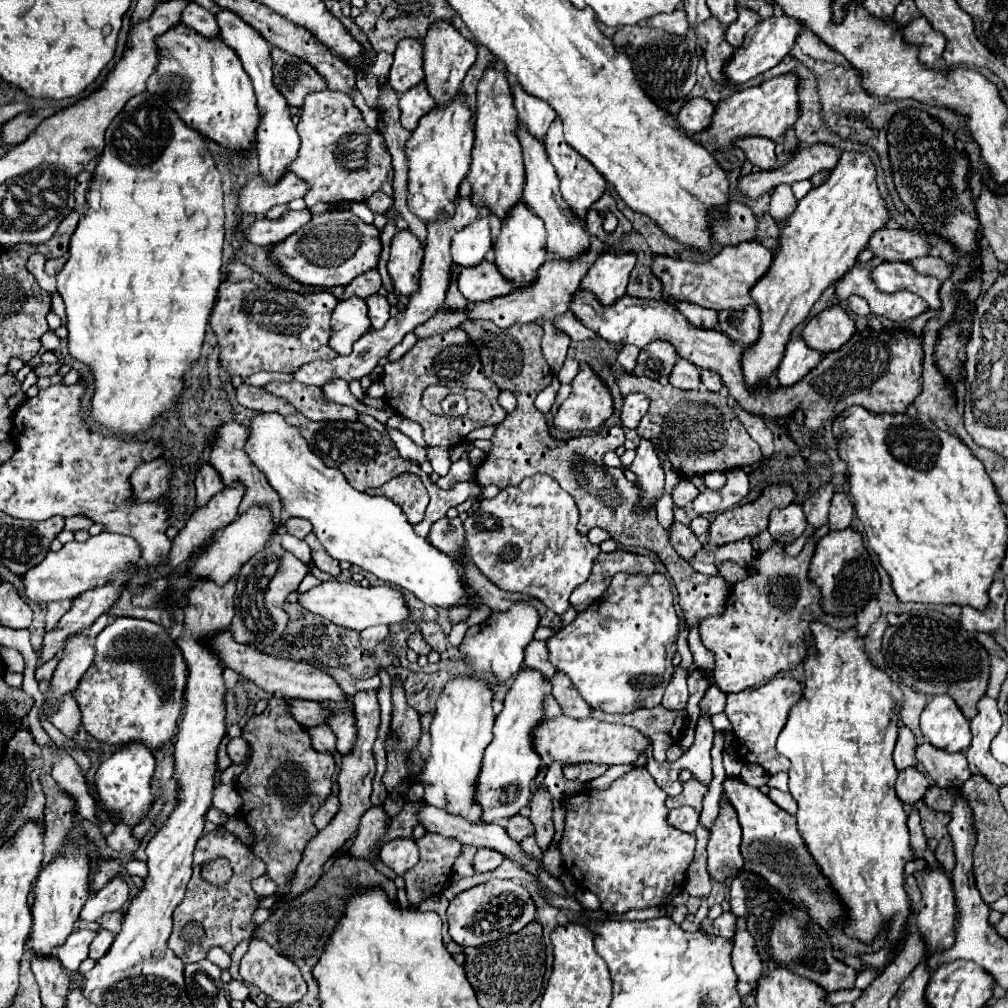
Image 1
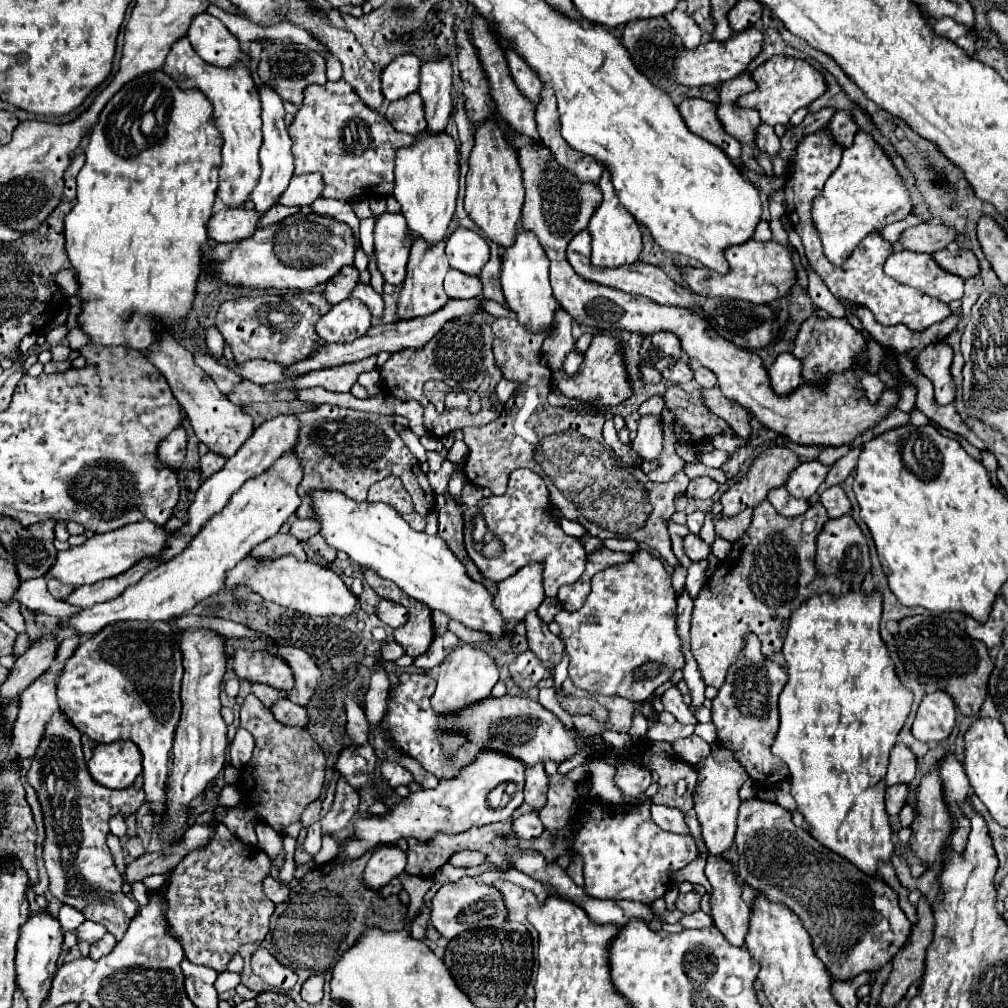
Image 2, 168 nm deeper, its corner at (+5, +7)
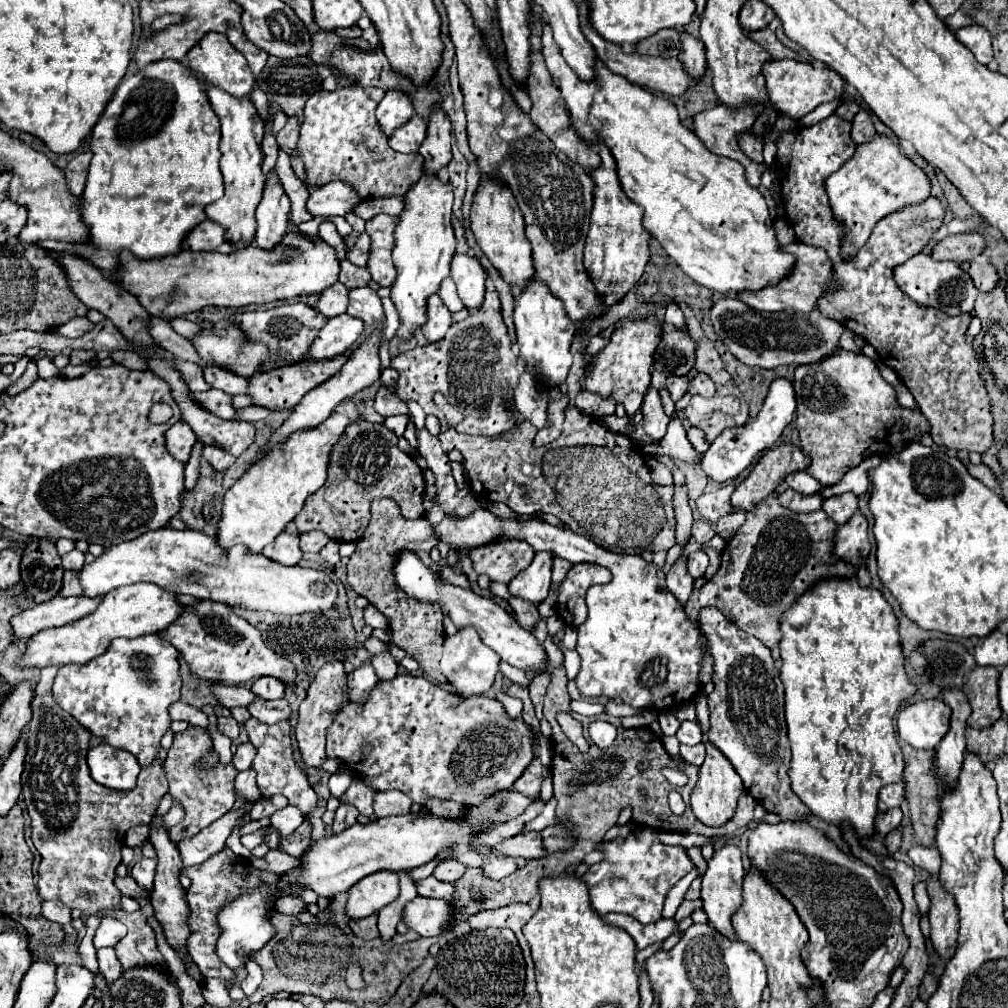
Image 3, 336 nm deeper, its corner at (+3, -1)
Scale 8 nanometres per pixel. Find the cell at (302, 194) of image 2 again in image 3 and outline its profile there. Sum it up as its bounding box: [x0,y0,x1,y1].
[307,181,363,217]

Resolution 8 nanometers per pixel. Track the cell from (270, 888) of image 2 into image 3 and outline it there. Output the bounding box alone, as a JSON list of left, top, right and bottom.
[277,897,307,915]

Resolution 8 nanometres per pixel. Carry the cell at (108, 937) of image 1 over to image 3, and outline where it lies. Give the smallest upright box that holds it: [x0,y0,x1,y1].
[97,947,123,983]

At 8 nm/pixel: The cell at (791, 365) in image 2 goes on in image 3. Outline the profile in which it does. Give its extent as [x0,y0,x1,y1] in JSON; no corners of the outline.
[701,379,795,483]

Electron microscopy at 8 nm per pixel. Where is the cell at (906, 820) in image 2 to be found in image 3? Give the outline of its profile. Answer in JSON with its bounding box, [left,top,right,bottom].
[885,829,901,855]

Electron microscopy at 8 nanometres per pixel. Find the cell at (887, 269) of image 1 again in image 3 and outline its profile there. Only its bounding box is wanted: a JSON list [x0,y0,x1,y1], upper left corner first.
[895,253,977,315]

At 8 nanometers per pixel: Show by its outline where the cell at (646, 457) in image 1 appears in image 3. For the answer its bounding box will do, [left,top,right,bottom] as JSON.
[641,387,669,439]

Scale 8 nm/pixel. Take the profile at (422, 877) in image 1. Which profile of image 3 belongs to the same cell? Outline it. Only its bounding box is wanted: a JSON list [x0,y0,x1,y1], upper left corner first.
[493,831,547,859]

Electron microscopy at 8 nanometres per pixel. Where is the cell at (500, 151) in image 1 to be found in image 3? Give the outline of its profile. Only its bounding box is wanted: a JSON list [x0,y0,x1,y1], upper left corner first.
[469,177,535,289]

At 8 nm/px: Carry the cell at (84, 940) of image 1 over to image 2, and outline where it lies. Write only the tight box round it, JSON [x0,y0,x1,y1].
[75,921,107,943]

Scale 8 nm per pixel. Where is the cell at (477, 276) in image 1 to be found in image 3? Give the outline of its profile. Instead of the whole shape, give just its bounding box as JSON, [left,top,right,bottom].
[439,277,463,313]

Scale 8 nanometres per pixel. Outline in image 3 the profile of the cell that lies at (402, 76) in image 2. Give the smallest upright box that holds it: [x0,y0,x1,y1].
[377,91,415,137]

